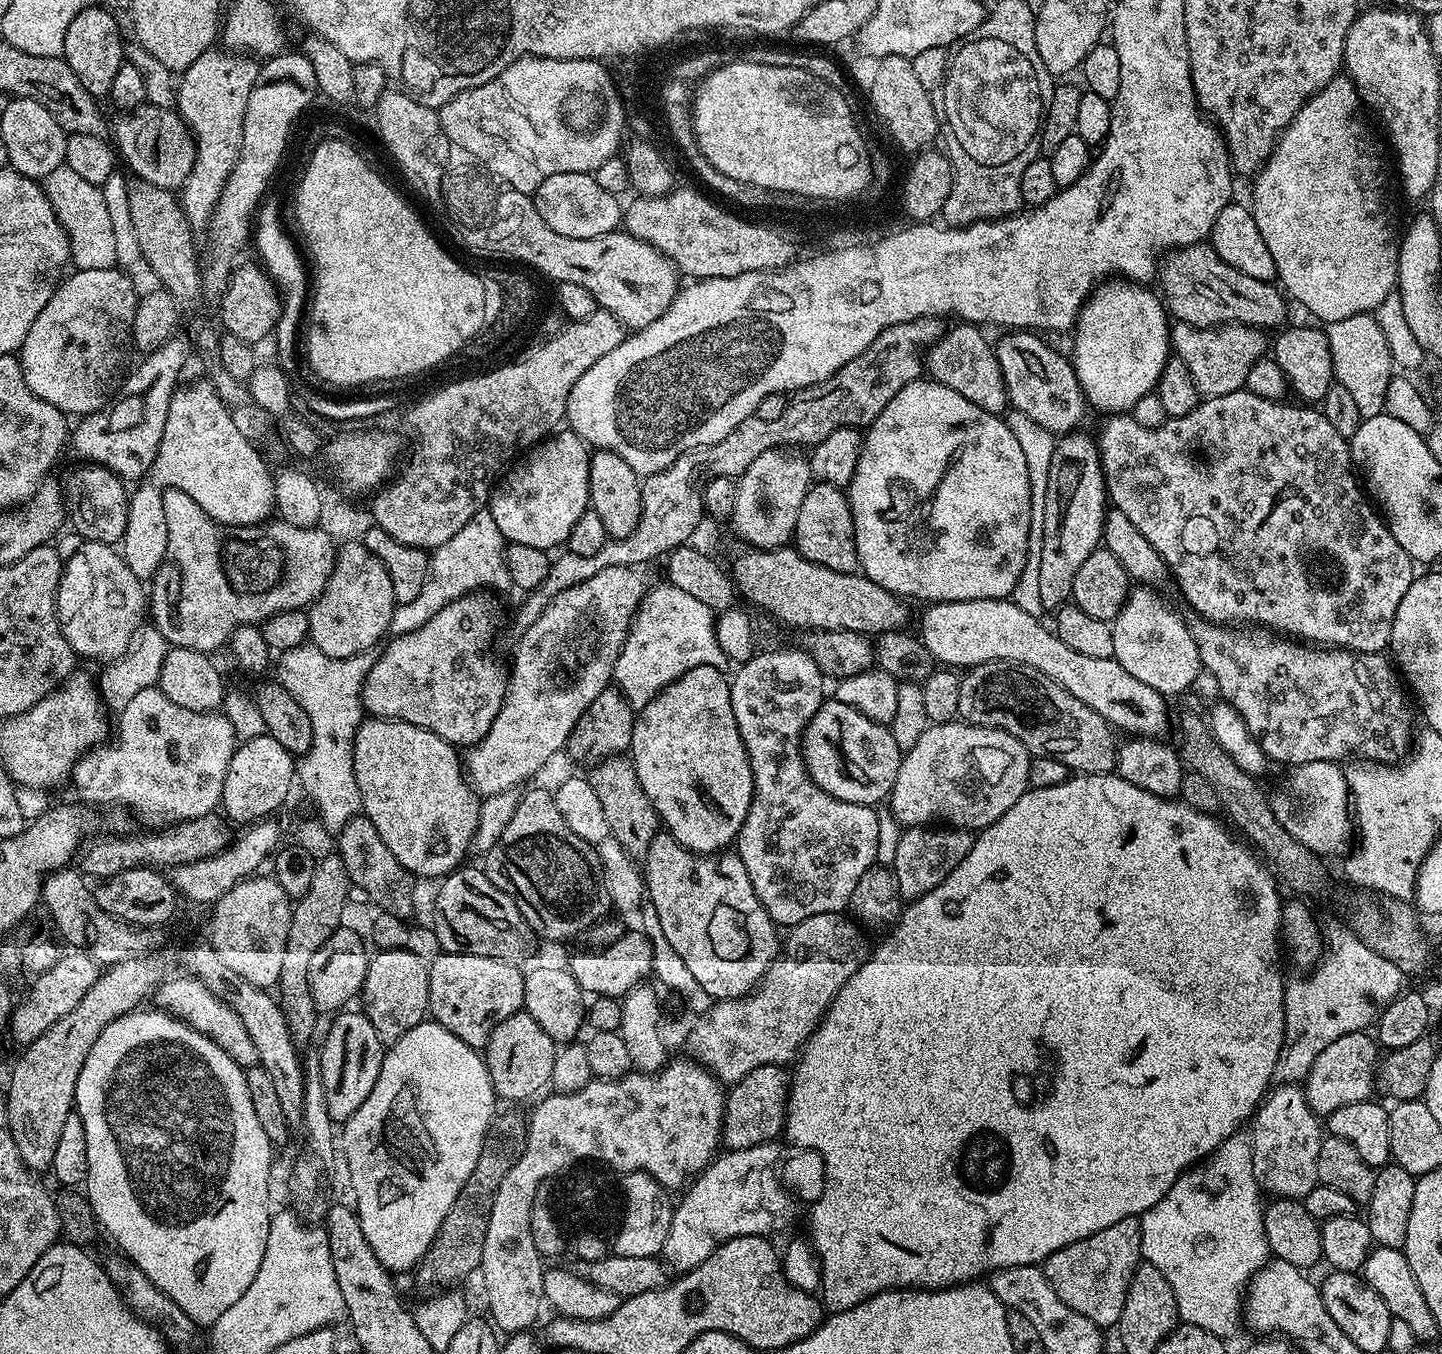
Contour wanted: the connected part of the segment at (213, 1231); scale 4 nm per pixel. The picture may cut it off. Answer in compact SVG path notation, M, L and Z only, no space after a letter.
M137 1010L118 1017L90 1046L90 1054L82 1070L78 1074L78 1084L74 1097L74 1112L79 1116L86 1130L86 1158L88 1159L88 1179L86 1195L93 1208L95 1223L103 1227L116 1239L121 1253L138 1266L180 1307L197 1326L210 1326L242 1294L246 1294L246 1286L254 1282L254 1274L258 1274L258 1266L262 1266L262 1254L266 1254L266 1238L270 1230L272 1216L268 1212L268 1183L272 1180L272 1152L274 1146L270 1138L266 1138L266 1130L262 1130L258 1118L254 1115L254 1106L250 1103L250 1090L246 1090L245 1069L239 1068L210 1038L195 1032L184 1021L175 1019L166 1012Z

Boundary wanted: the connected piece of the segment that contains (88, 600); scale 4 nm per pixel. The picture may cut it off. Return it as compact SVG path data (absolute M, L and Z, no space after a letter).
M97 540L83 541L81 547L67 560L63 568L63 573L59 578L59 586L56 591L56 617L59 620L60 633L66 638L66 642L70 643L70 648L73 653L81 659L90 658L98 660L102 664L115 663L128 652L129 642L131 642L133 635L139 627L143 625L147 611L147 589L143 579L140 579L130 570L130 566L125 562L121 553L113 546L106 543L100 543Z

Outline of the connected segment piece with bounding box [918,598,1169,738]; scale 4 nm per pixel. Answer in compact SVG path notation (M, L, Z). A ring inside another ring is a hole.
M1011 599L1002 600L963 600L962 602L942 602L941 604L929 603L928 608L920 616L920 629L918 635L920 641L930 650L933 661L951 666L953 669L971 670L978 664L1005 660L1011 664L1025 664L1058 682L1078 702L1086 702L1090 710L1094 710L1113 729L1128 732L1132 736L1163 737L1168 728L1168 704L1169 701L1154 686L1146 686L1146 682L1138 682L1134 674L1126 674L1126 670L1114 658L1090 658L1087 654L1078 654L1078 650L1070 650L1058 638L1051 627L1043 623L1043 619L1026 614Z

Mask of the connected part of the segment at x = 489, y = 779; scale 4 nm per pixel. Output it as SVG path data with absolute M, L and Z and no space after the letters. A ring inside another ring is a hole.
M639 567L603 568L594 578L562 590L544 605L544 613L519 633L502 710L486 736L467 749L468 756L466 752L466 775L473 792L486 797L513 791L567 745L586 706L602 694L605 682L612 680L613 653L602 653L606 631L612 632L613 649L619 650L628 637L632 617L650 591L640 572ZM547 670L548 682L544 681Z

